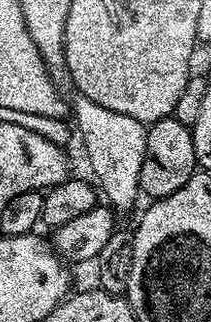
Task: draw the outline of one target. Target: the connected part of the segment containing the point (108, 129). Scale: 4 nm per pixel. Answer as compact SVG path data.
M75 94L73 98L72 119L74 115L78 122L76 131L82 134L86 159L101 198L115 212L132 210L134 202L140 199L140 169L144 165L147 124L136 121L136 117L124 117L124 113L112 113L112 109L104 109L104 105L96 105L96 101L88 101L83 95Z

